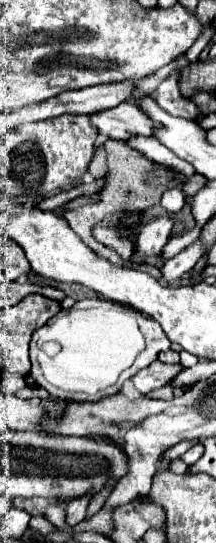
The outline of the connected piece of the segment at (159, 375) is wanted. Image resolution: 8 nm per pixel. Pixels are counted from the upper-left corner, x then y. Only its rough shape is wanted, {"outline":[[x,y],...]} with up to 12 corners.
{"outline":[[153,361],[131,381],[141,395],[169,383],[181,365]]}

